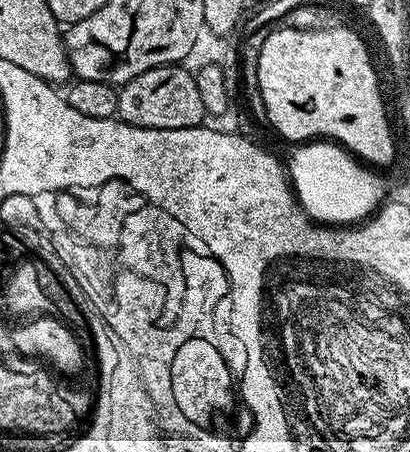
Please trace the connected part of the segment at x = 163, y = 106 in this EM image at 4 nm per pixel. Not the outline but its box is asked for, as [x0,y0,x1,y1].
[116,65,206,129]

